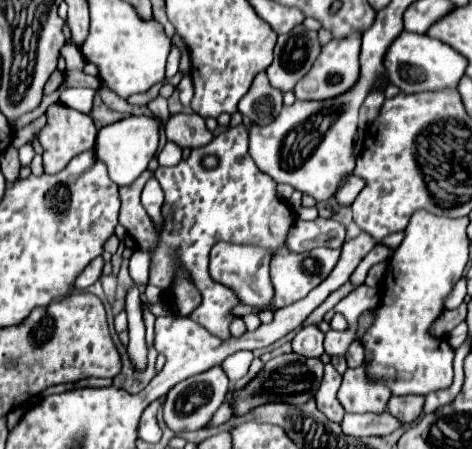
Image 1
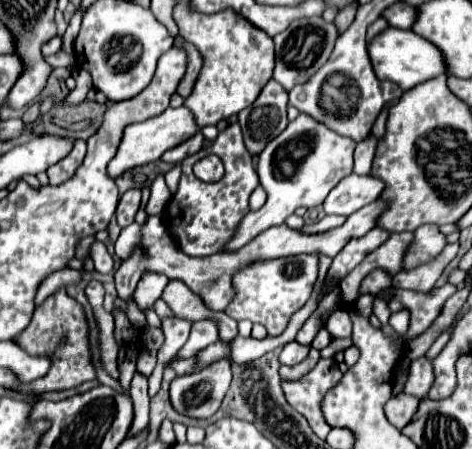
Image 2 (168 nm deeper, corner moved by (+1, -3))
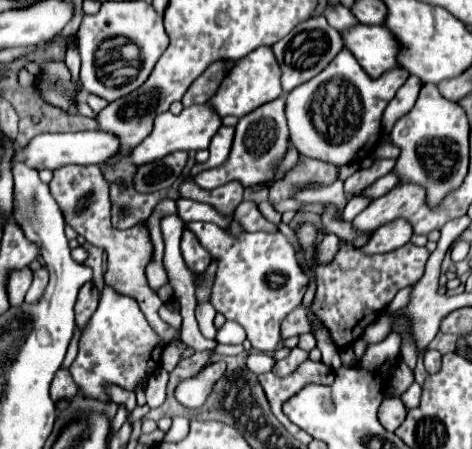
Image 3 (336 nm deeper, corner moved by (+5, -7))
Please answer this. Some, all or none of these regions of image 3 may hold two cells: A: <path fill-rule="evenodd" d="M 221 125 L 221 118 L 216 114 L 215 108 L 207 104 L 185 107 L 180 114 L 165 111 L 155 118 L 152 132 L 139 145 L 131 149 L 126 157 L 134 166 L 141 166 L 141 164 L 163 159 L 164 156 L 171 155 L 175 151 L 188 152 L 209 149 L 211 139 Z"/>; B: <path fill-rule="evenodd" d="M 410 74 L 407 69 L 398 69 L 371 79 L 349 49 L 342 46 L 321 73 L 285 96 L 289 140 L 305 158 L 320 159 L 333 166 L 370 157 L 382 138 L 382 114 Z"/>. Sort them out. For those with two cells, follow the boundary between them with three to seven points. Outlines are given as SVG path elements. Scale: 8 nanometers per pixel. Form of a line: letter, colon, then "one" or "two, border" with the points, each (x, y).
A: one
B: one

